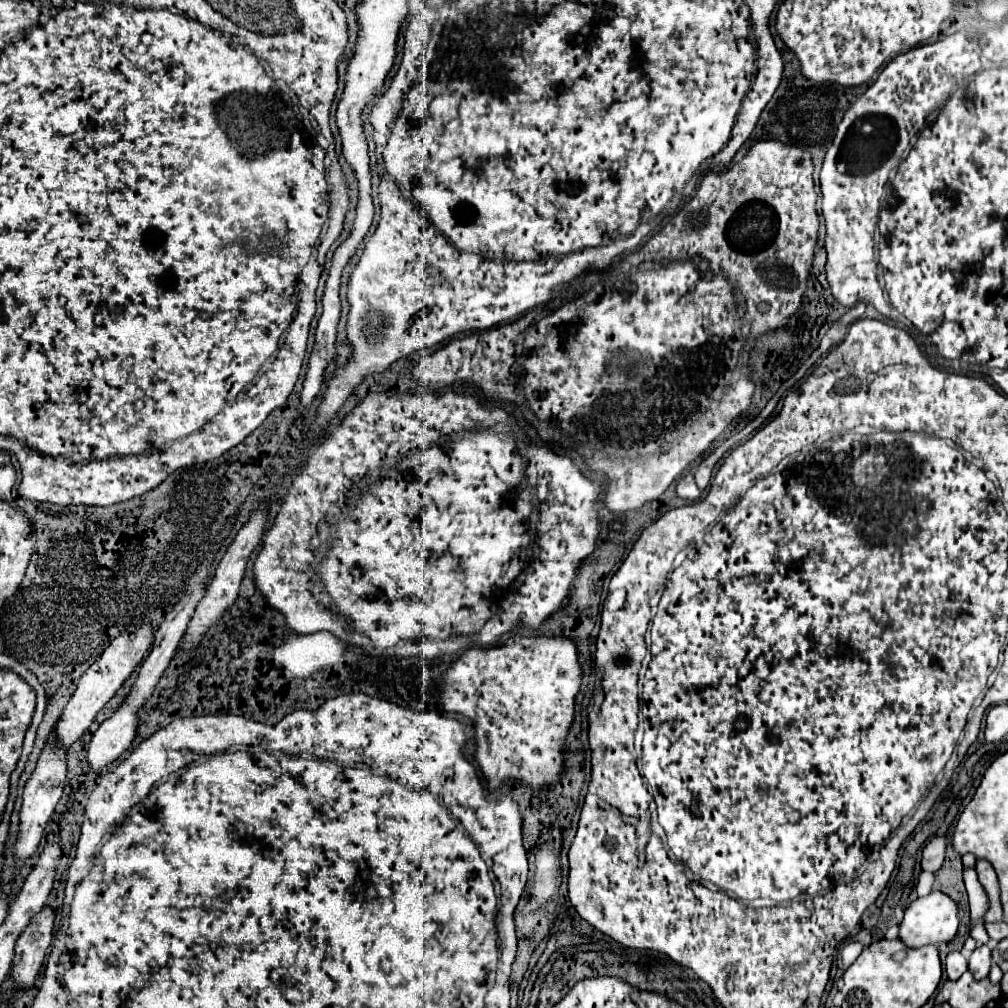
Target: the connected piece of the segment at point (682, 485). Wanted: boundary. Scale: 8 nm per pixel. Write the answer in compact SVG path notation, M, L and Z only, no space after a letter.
M685 474L679 482L677 482L677 494L685 500L697 500L701 496L701 490L695 484L693 474Z

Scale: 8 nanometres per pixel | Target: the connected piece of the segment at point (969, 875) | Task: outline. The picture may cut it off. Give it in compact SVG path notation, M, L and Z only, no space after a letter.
M974 868L963 870L963 880L969 894L969 910L971 910L971 922L983 922L985 914L989 910L989 898L981 882L977 880L977 873Z

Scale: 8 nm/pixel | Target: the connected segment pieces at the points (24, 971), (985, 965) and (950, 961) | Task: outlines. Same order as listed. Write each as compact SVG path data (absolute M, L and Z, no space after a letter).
M45 906L45 910L41 910L31 920L25 934L21 934L21 938L17 940L11 968L11 978L17 990L27 990L35 984L43 960L47 956L51 936L53 936L53 908Z
M979 946L969 958L969 972L975 976L975 980L987 978L991 968L991 950L989 946Z
M951 952L947 956L947 962L945 962L945 972L951 980L957 980L963 972L967 972L967 960L963 958L961 952Z

